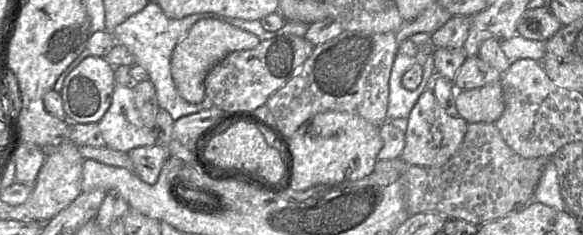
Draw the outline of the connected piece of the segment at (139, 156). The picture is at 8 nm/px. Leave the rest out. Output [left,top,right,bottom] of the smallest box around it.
[128,143,171,185]

